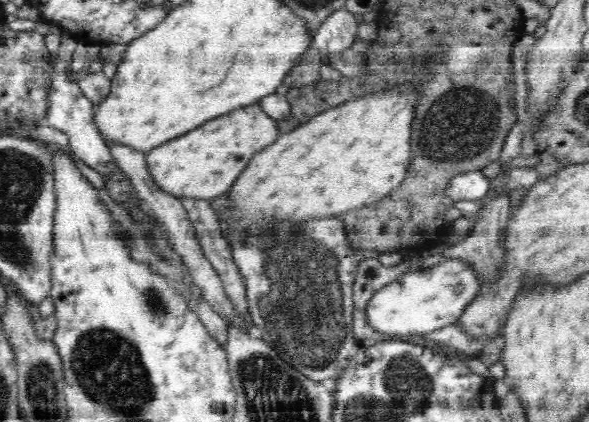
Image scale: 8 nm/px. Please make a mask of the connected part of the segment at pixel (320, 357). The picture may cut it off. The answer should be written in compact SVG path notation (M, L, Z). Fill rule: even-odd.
M343 217L321 218L303 224L289 220L277 226L265 224L257 236L249 234L249 230L241 232L241 228L225 226L223 234L233 248L231 259L235 260L245 281L249 314L257 334L305 377L320 383L337 377L347 358L355 356L360 347L352 331L351 314L354 310L353 284L363 256L355 254L351 248Z

